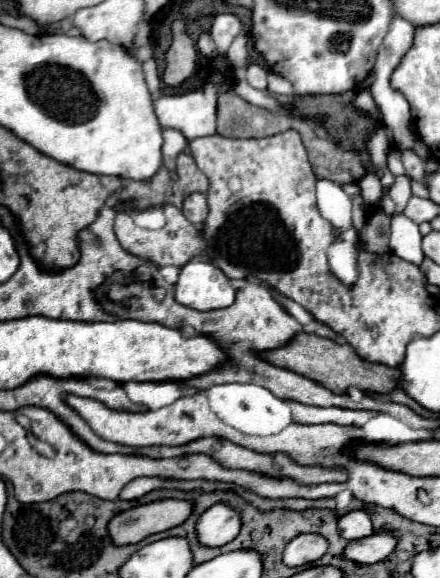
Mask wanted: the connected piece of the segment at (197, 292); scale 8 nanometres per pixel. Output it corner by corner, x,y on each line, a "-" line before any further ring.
196,261
196,263
186,263
180,271
178,283
174,285
176,291
176,301
180,305
186,305
196,311
214,311
214,309
226,309
234,303
236,299
236,289
230,285
230,279
212,263
206,261

